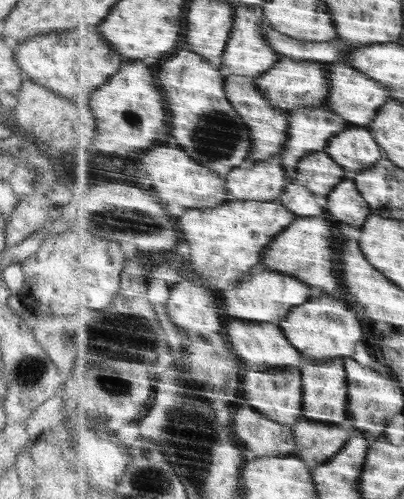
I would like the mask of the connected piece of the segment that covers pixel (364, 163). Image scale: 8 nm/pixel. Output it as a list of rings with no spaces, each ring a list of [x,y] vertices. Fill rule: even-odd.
[[[358,126],[346,130],[346,134],[338,134],[338,138],[330,142],[326,152],[332,158],[338,158],[342,166],[356,172],[370,170],[384,158],[382,146],[376,142],[372,132]]]

